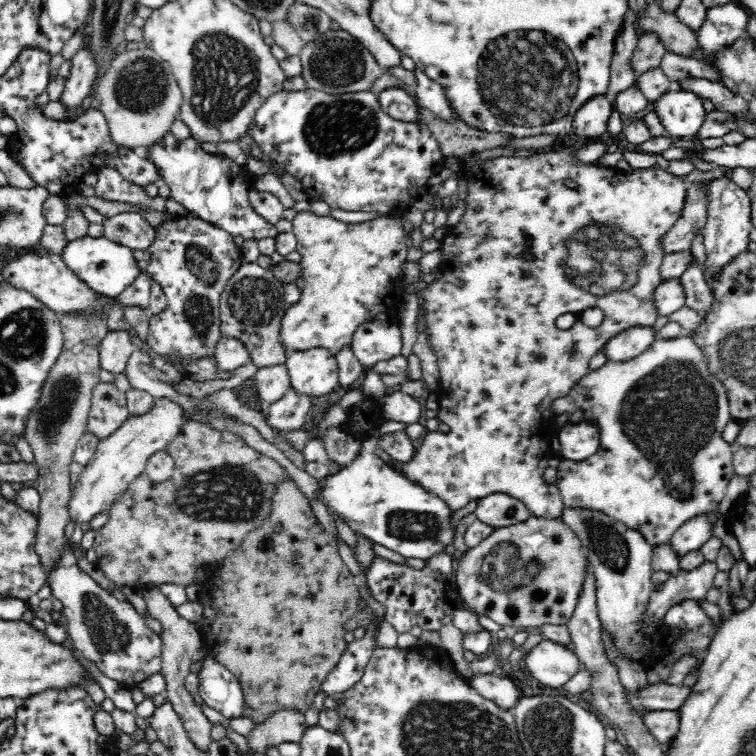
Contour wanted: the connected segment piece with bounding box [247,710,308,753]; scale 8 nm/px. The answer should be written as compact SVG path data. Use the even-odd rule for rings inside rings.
M278 710L262 725L257 725L247 742L250 749L263 752L267 744L278 746L281 742L300 742L307 729L305 716L295 710Z

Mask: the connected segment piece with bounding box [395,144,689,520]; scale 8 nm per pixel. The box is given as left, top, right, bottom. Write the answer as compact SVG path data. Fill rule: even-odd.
M561 144L560 149L558 151L554 151L549 148L544 151L530 151L528 153L516 154L512 157L499 157L482 161L480 161L478 157L472 159L471 161L468 161L466 159L468 158L468 156L472 156L472 154L474 154L475 152L467 152L464 153L462 156L456 156L456 160L459 163L458 170L461 167L461 172L463 172L461 176L458 176L458 178L472 183L473 189L468 190L466 197L463 199L465 207L463 209L463 214L460 220L458 220L458 223L454 224L452 228L453 236L451 238L447 236L447 238L444 238L444 241L441 243L441 263L438 265L439 272L441 273L441 278L431 282L427 285L426 289L422 290L423 301L421 301L421 307L424 309L424 312L426 314L426 316L424 317L426 331L428 331L428 335L430 335L430 343L432 343L432 347L434 347L435 355L437 358L437 365L440 373L439 386L438 390L436 391L440 402L438 403L438 415L436 418L439 420L440 423L444 422L444 424L448 424L448 426L450 426L451 428L451 431L448 433L441 433L440 431L429 432L428 435L423 438L423 441L417 443L416 454L414 454L414 458L412 458L412 460L395 464L395 467L398 470L398 475L400 475L402 479L410 481L410 483L414 485L418 485L418 487L426 490L426 493L430 493L434 496L437 496L438 498L440 498L440 501L444 502L444 505L446 505L446 507L448 507L448 509L450 509L450 511L452 512L462 510L468 504L470 504L470 502L477 501L478 499L484 498L485 496L488 496L490 494L504 493L512 497L518 498L518 500L520 500L528 508L528 511L530 512L531 516L550 518L550 520L558 520L558 518L560 518L560 520L562 520L564 510L566 508L562 499L562 495L560 494L559 489L555 486L554 483L549 484L543 478L544 471L549 466L548 461L555 457L549 440L552 437L558 435L558 430L553 430L552 423L550 423L557 416L550 404L554 399L560 397L564 398L564 396L567 396L572 390L572 388L576 386L576 382L578 382L578 380L582 380L582 378L586 376L586 374L589 372L588 362L592 360L592 356L596 356L596 354L600 353L603 350L603 346L606 344L606 341L609 341L610 338L614 338L614 336L618 336L618 334L624 332L624 330L628 330L628 328L636 328L636 326L642 328L644 328L644 326L652 326L652 323L656 320L657 314L654 310L654 307L652 306L651 298L652 293L655 291L655 288L662 284L658 272L658 265L661 263L662 257L666 255L660 249L660 242L662 242L662 236L664 236L664 233L667 233L668 230L670 230L670 228L672 228L672 226L674 226L674 224L676 224L676 221L680 218L682 210L684 210L684 206L686 204L686 196L688 194L689 185L685 183L684 180L682 180L682 177L674 176L670 173L667 173L666 170L663 171L659 169L654 169L653 167L649 167L646 169L621 170L618 169L618 166L616 165L612 167L606 167L593 162L584 163L580 161L580 159L576 159L576 152L578 150L578 147L578 145L572 146ZM568 180L569 183L574 184L574 188L570 188L570 186L566 184ZM524 254L530 254L532 258L528 260L528 258L524 258ZM587 308L598 308L598 310L602 310L603 318L600 324L598 324L598 326L590 327L584 324L584 322L582 321L582 313ZM566 312L570 312L570 314L573 314L575 316L575 321L570 328L562 329L556 325L556 318L558 318L560 314L564 314Z

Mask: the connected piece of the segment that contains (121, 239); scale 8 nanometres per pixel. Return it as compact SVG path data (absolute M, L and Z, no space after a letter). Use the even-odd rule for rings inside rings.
M122 212L106 218L104 237L132 250L150 248L156 238L155 230L139 212Z

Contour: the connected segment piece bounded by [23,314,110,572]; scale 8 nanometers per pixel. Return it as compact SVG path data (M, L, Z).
M62 314L60 322L62 323L62 332L64 333L63 351L60 353L53 369L47 374L44 384L40 387L39 397L33 409L27 414L24 421L23 438L29 444L34 461L40 466L41 476L36 480L36 491L40 495L40 508L37 513L38 527L36 528L36 551L42 559L42 565L47 572L53 567L53 564L59 557L59 548L66 542L64 536L64 526L69 520L70 493L70 473L69 465L73 461L77 443L82 437L82 433L87 429L87 420L92 404L92 394L96 385L100 383L99 379L99 346L102 339L110 331L106 324L106 316L72 316L71 314Z

